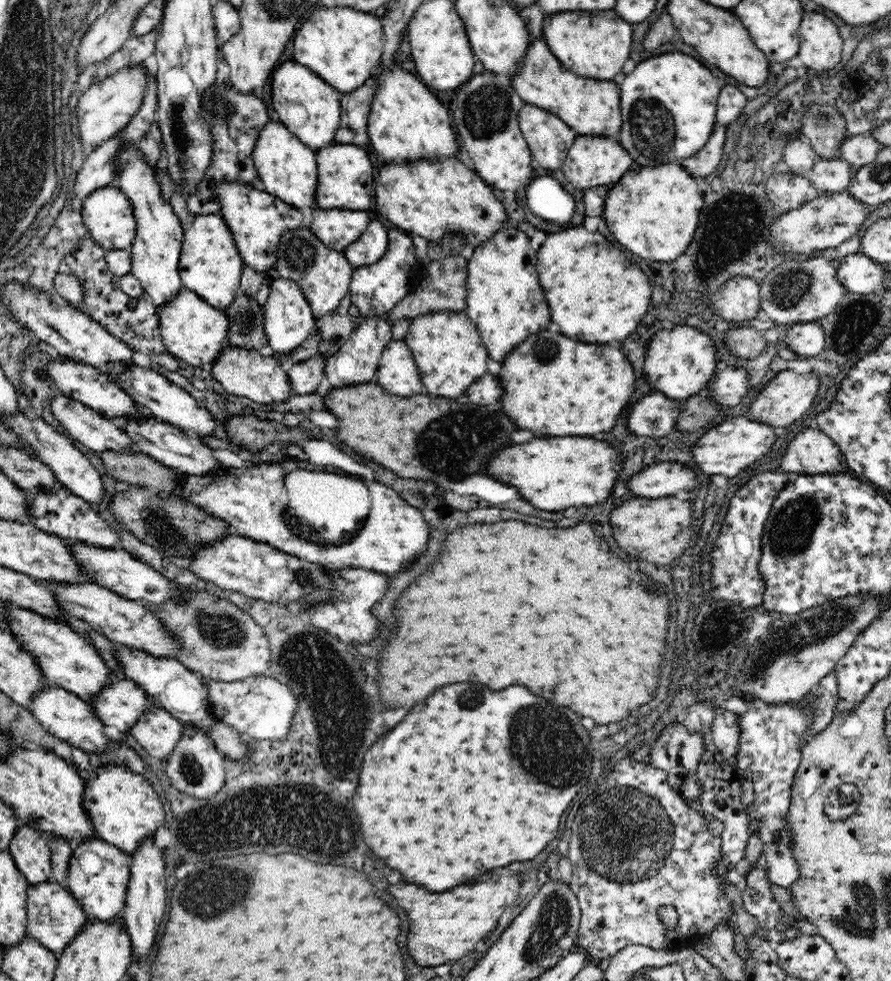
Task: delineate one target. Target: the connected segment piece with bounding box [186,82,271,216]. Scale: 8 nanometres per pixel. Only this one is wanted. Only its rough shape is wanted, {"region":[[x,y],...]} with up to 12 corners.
{"region":[[228,82],[202,94],[212,156],[194,216],[218,214],[214,186],[254,184],[258,132],[271,120],[262,95]]}

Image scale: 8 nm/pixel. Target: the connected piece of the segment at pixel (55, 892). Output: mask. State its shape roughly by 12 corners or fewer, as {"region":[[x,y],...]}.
{"region":[[30,885],[27,936],[58,956],[89,920],[68,888]]}

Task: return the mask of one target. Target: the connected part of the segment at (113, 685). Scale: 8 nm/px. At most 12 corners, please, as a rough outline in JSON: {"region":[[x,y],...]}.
{"region":[[110,682],[89,702],[125,735],[152,700],[135,682]]}

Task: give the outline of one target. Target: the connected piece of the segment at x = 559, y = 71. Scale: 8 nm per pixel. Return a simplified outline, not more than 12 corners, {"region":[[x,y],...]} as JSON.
{"region":[[531,42],[510,77],[525,102],[577,135],[618,139],[613,80],[570,72]]}

